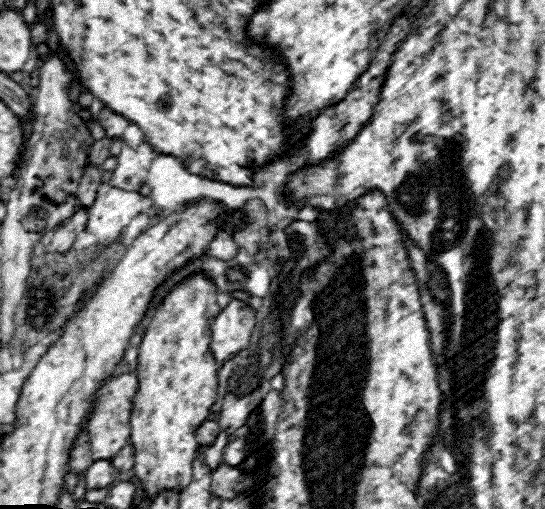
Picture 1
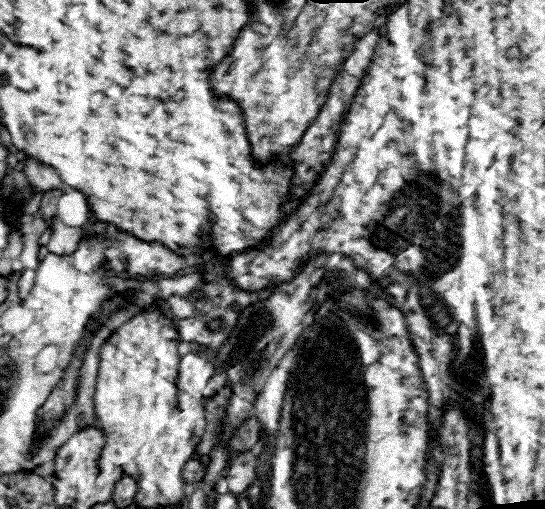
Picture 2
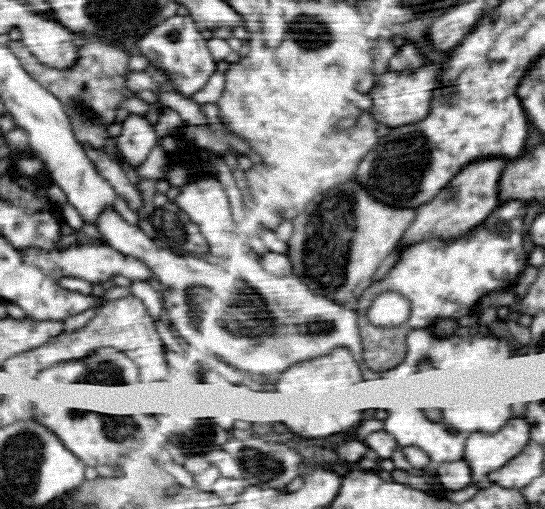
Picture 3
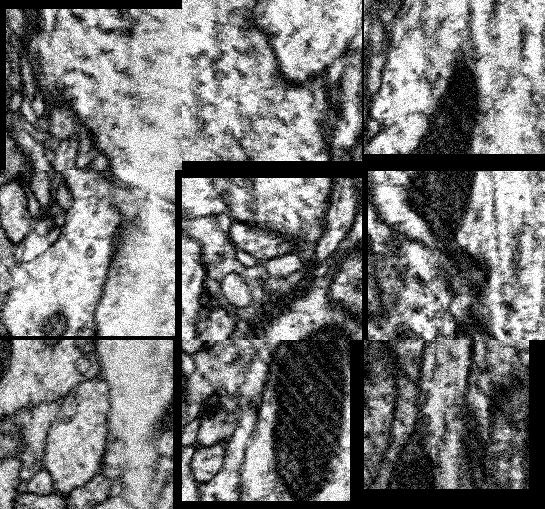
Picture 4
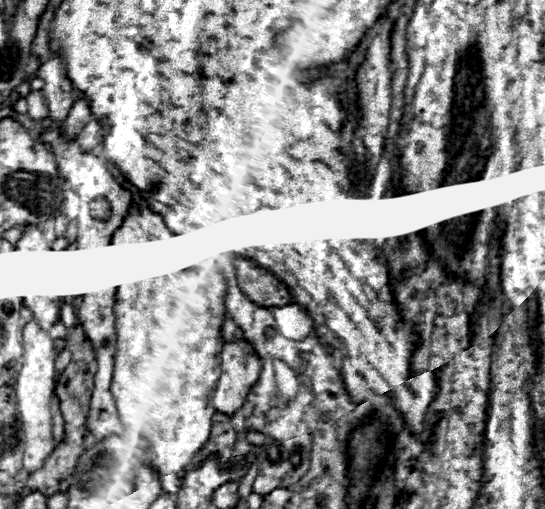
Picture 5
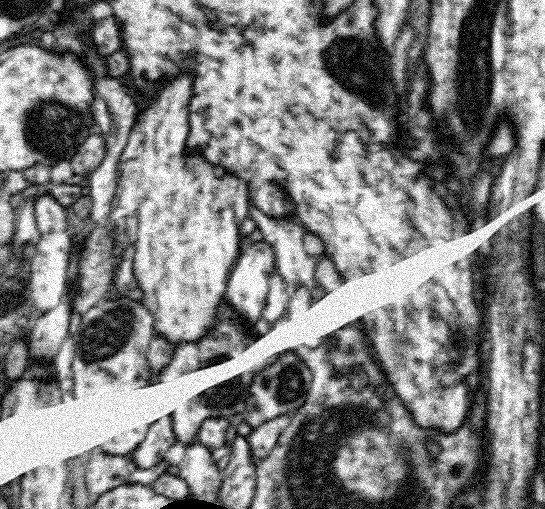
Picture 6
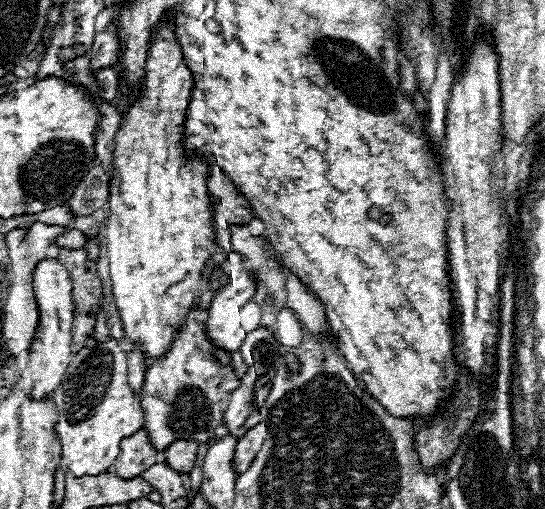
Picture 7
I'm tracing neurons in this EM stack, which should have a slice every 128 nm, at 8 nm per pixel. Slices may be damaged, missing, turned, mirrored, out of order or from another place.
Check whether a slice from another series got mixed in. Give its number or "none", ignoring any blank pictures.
3

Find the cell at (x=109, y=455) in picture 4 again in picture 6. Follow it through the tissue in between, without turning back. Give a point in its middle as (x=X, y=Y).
(x=160, y=352)

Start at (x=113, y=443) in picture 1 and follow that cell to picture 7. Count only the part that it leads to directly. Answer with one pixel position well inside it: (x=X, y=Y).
(x=97, y=410)

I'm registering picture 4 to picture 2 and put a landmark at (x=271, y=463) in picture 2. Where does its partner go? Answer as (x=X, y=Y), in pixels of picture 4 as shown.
(x=249, y=427)

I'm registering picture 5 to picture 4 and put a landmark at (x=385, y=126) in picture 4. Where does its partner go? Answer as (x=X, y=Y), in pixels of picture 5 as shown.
(x=395, y=159)

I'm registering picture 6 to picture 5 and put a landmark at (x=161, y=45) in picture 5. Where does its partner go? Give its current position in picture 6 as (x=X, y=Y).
(x=186, y=1)

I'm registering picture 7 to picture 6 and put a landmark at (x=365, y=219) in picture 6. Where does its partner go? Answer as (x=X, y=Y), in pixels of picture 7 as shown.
(x=329, y=224)

